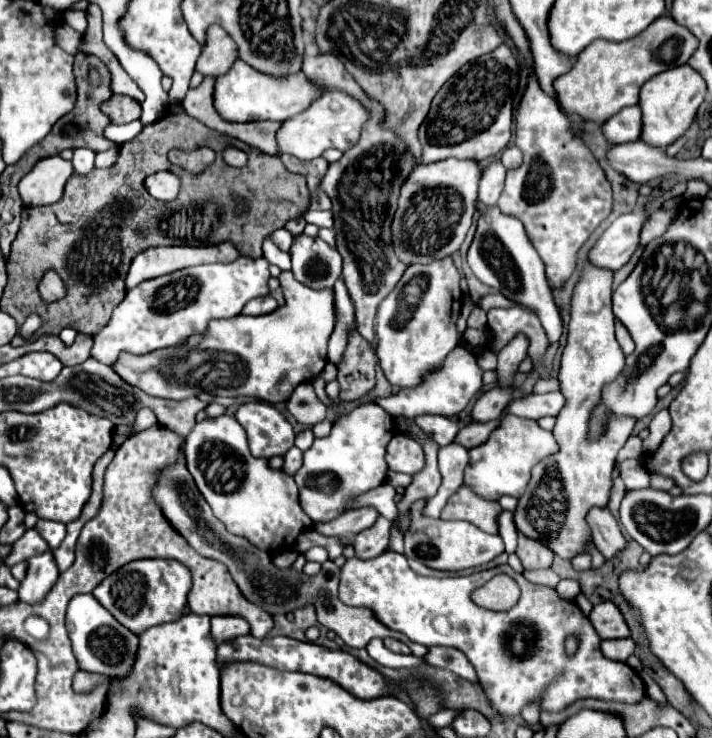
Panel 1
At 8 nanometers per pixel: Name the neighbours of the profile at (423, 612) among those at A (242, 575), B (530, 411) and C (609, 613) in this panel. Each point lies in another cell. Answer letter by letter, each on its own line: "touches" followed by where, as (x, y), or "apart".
A: touches (374, 615)
B: apart
C: touches (593, 627)

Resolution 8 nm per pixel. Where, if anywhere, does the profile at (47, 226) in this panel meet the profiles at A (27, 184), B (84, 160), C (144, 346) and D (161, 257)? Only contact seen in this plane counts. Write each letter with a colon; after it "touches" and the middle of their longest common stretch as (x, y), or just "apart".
A: touches (53, 202)
B: touches (84, 175)
C: touches (111, 314)
D: touches (178, 245)

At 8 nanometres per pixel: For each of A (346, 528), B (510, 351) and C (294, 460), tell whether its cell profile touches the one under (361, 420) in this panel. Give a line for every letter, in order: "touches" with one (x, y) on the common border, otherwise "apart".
A: touches (334, 519)
B: apart
C: touches (301, 463)

